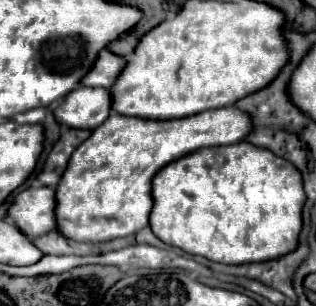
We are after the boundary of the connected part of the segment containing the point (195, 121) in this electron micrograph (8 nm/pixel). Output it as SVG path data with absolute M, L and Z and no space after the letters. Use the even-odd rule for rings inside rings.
M232 107L198 115L154 121L110 113L110 119L72 153L70 163L56 185L56 229L72 241L100 243L136 235L148 225L152 209L152 177L168 163L200 147L230 145L250 131L246 115Z

